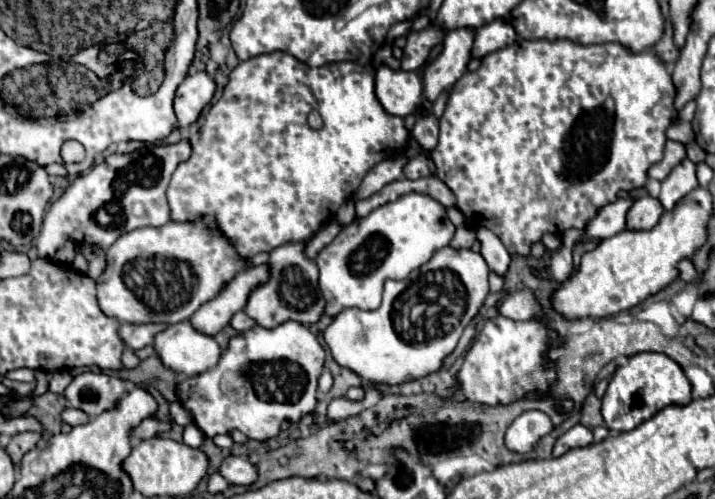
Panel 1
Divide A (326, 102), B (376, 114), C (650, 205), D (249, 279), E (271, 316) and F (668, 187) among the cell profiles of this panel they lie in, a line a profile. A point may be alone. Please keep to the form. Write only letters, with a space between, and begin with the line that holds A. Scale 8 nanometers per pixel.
A B
C
D
E
F

